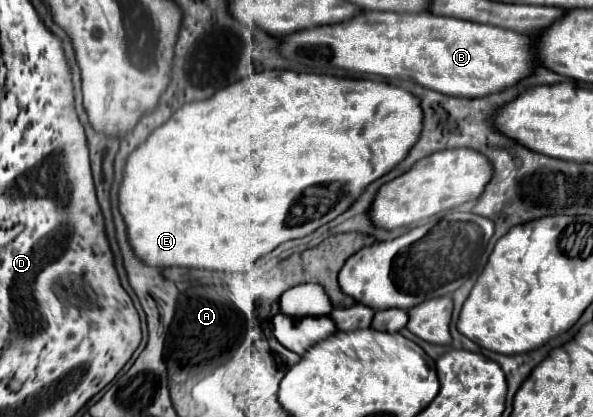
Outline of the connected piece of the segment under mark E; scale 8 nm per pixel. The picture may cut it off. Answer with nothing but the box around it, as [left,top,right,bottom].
[120,69,422,273]

